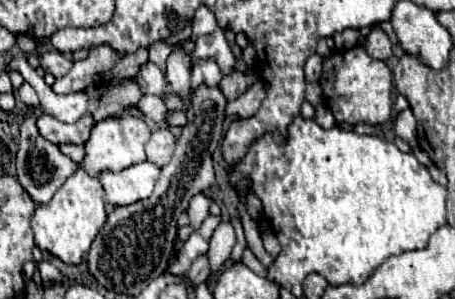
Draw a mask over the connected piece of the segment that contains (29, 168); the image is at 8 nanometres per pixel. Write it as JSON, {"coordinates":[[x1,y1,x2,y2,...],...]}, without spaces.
{"coordinates":[[27,114,21,126,21,142,17,152,17,178,23,184,23,188,29,192,29,196,35,200,35,204,49,202,55,190,61,188,63,180,67,180,67,176,71,176,75,170,77,170,77,164,69,156,61,154,57,146,43,140,43,136,37,130,37,118]]}

